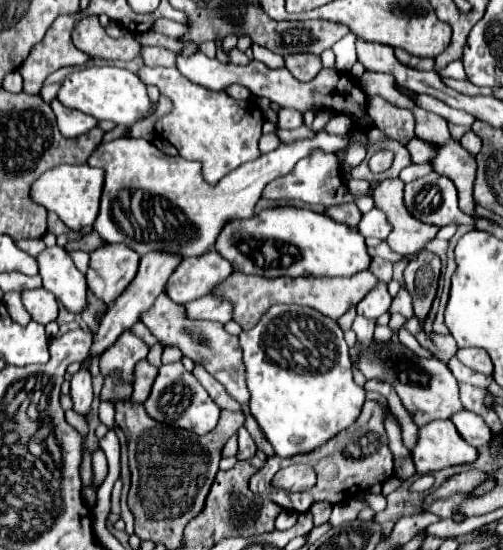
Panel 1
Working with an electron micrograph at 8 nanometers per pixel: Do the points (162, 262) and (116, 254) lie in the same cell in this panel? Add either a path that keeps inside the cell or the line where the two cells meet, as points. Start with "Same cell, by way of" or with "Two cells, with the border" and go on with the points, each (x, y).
Two cells, with the border (108, 306), (111, 306), (115, 299), (133, 282), (138, 271), (140, 256)

